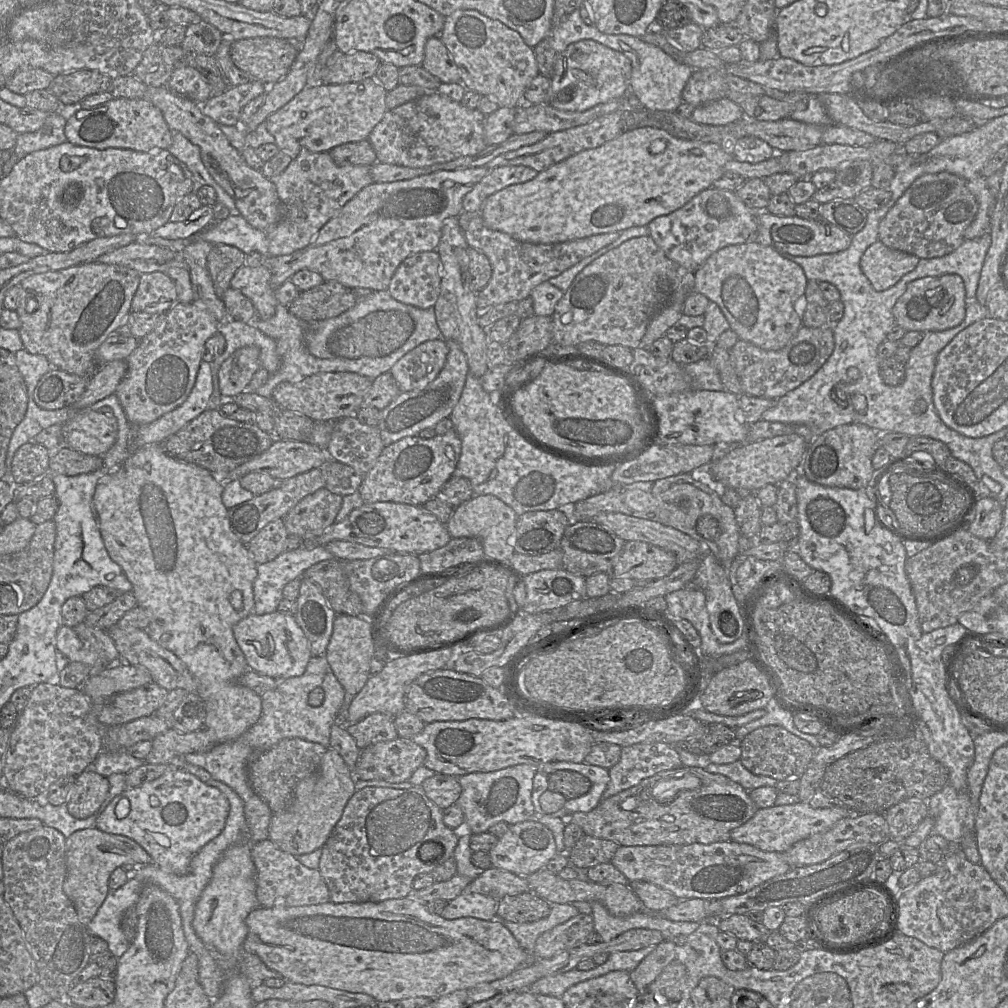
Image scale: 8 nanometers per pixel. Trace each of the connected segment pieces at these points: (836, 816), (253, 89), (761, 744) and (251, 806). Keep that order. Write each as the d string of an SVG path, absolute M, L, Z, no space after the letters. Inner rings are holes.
M799 802L796 804L789 804L789 805L782 805L782 806L772 806L772 807L768 807L765 809L758 809L757 812L753 815L753 817L751 819L749 819L747 822L745 822L743 825L733 829L730 832L730 840L734 841L734 842L738 842L738 843L746 843L746 844L750 844L752 846L757 847L758 849L762 850L762 851L767 851L767 852L785 852L788 849L790 849L794 844L796 844L797 842L806 839L808 837L811 837L812 835L815 835L817 833L821 833L824 831L827 831L828 829L830 829L833 825L835 825L839 820L847 818L849 816L854 816L855 814L860 814L860 813L854 813L850 808L846 807L846 806L836 806L833 808L813 808L809 805L809 803L803 803L803 802Z
M250 81L235 87L229 87L223 93L211 96L200 107L204 115L218 125L240 126L242 108L252 99L265 94L270 85L259 81Z
M777 725L753 730L739 741L740 762L753 774L768 776L777 781L800 778L811 764L815 748L806 740Z
M311 656L305 672L300 676L277 679L278 685L261 695L262 714L259 720L239 738L218 743L211 750L202 753L185 755L188 763L200 766L210 775L233 789L241 798L249 834L249 846L258 841L268 839L268 827L272 811L268 804L252 789L248 777L248 767L259 755L286 738L302 738L330 747L330 730L335 717L341 710L345 698L345 690L338 681L325 656ZM321 687L325 697L320 706L309 704L310 692Z

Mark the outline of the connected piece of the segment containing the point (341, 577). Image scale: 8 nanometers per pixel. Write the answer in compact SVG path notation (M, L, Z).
M333 557L309 567L303 577L315 582L322 590L329 606L336 614L363 616L359 595L351 589L344 572L344 561Z

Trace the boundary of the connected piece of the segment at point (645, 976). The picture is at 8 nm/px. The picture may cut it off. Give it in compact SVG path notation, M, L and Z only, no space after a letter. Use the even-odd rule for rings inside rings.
M672 941L661 942L630 972L631 980L640 994L647 992L663 969L676 959L676 947Z

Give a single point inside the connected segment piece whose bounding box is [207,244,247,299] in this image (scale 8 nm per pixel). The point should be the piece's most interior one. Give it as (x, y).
(223, 261)

